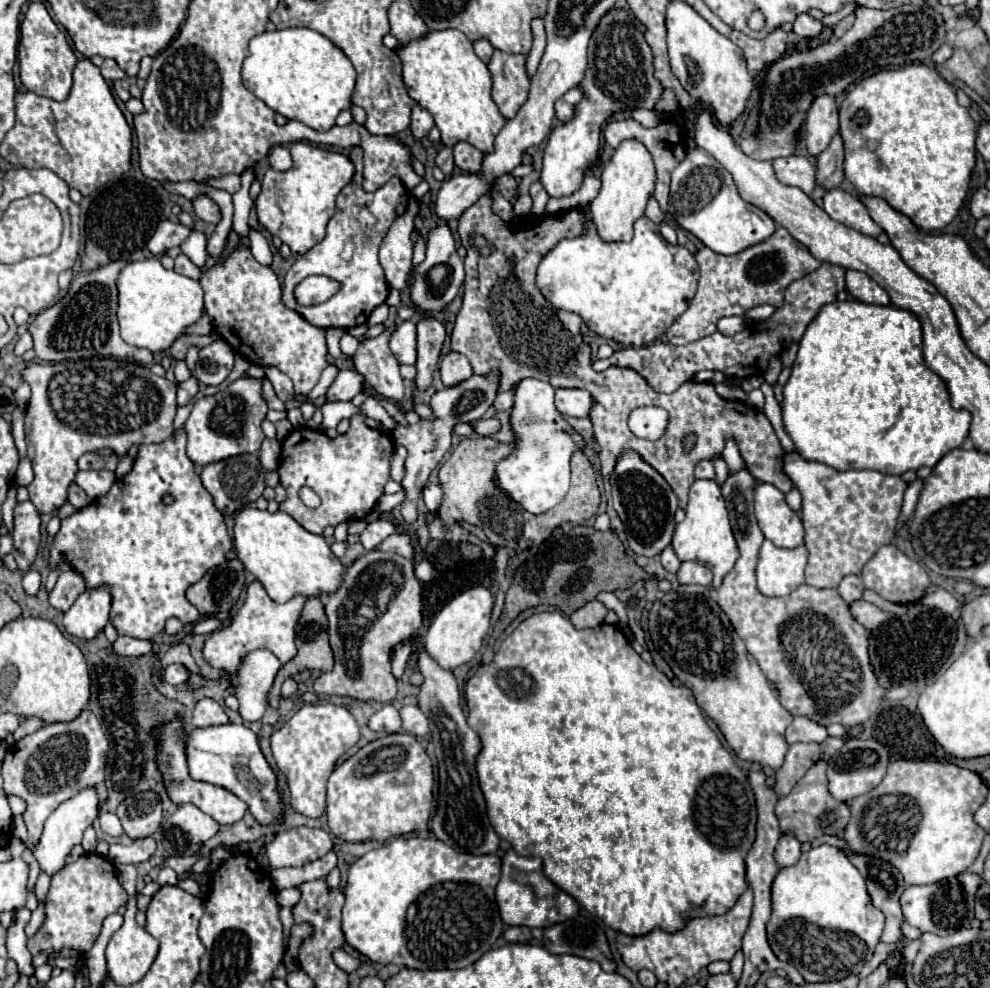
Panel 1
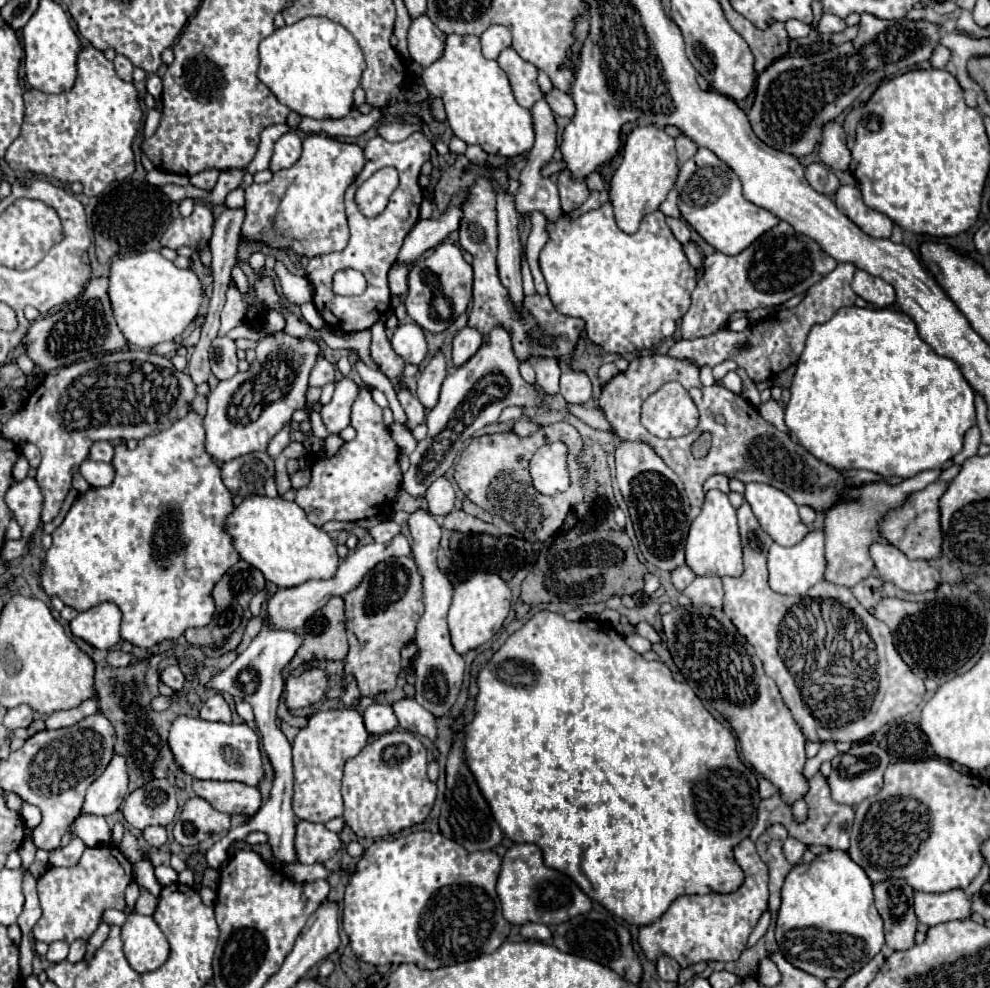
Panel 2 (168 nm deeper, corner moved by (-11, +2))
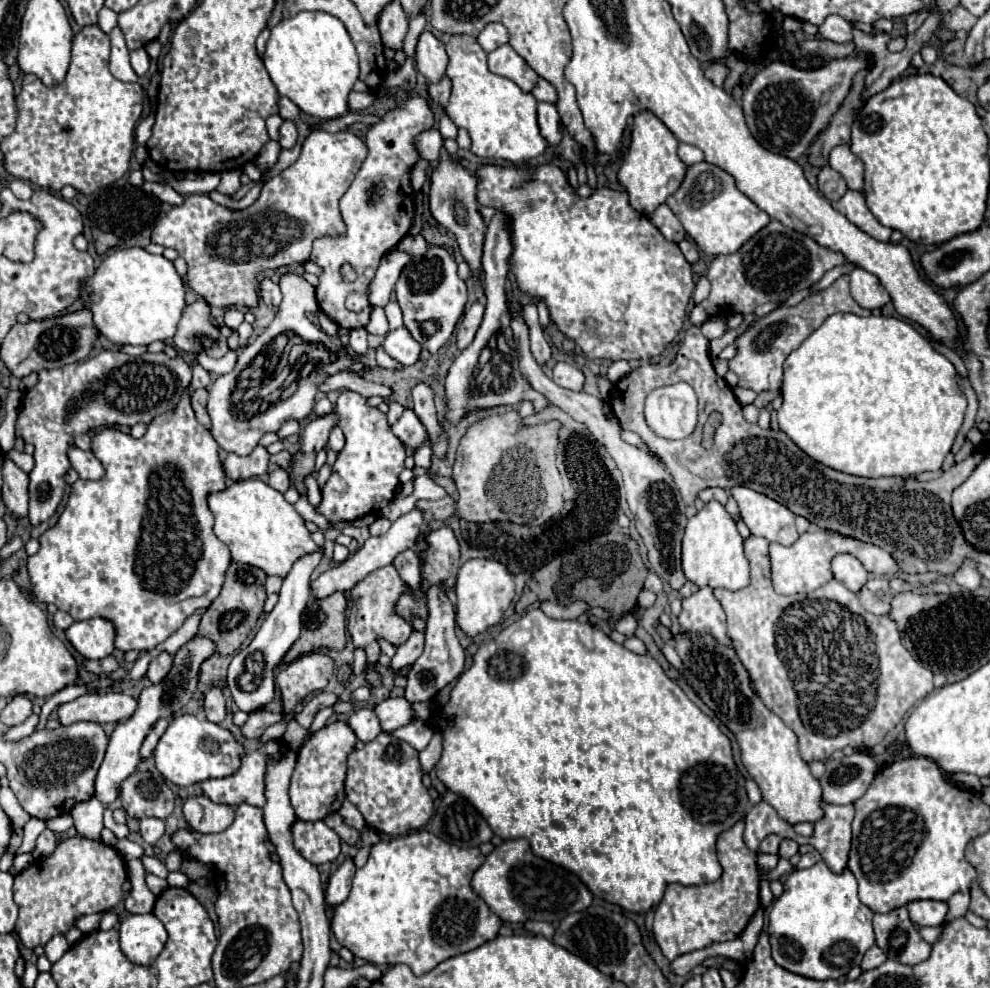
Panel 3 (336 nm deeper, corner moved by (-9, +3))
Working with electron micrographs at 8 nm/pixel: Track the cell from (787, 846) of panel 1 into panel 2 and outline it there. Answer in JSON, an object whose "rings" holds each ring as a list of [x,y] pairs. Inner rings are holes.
{"rings":[[[789,837],[789,839],[785,841],[785,845],[783,845],[783,853],[785,853],[787,861],[789,861],[791,865],[795,865],[795,863],[801,861],[801,857],[803,857],[803,853],[805,853],[805,845],[803,845],[801,841]]]}

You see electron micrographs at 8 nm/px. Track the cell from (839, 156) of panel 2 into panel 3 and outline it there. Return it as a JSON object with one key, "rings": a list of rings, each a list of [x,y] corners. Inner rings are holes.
{"rings":[[[839,144],[829,154],[829,166],[837,170],[851,190],[863,190],[863,162],[849,150],[849,144]]]}

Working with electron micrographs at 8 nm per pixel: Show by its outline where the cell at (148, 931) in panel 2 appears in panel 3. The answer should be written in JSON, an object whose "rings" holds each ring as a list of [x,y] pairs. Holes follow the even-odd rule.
{"rings":[[[129,914],[121,922],[119,932],[123,954],[139,966],[153,964],[167,940],[167,930],[155,914]]]}

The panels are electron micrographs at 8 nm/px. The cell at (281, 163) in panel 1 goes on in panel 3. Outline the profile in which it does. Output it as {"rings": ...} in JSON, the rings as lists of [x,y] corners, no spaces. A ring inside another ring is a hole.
{"rings":[[[285,120],[283,126],[279,128],[279,144],[283,150],[291,150],[295,146],[295,142],[297,142],[297,128],[293,122]]]}

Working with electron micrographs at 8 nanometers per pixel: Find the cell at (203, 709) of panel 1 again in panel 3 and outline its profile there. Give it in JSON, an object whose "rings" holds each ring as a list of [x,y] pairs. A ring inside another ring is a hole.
{"rings":[[[213,686],[213,688],[205,694],[203,710],[205,710],[205,718],[207,718],[209,722],[215,722],[215,724],[221,724],[221,722],[223,722],[223,718],[225,718],[225,698],[223,698],[221,688]]]}

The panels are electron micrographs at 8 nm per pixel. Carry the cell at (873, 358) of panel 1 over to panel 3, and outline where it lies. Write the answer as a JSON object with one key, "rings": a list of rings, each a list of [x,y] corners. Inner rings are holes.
{"rings":[[[833,314],[829,316],[795,352],[791,352],[783,364],[785,376],[783,376],[783,406],[777,412],[779,428],[813,460],[835,468],[845,474],[853,476],[865,476],[865,478],[881,478],[881,476],[907,476],[917,474],[925,470],[939,470],[943,458],[949,454],[955,436],[963,424],[963,416],[967,410],[967,398],[963,394],[961,376],[957,374],[955,366],[939,354],[929,338],[921,336],[909,322],[893,316],[855,316],[855,314]]]}

